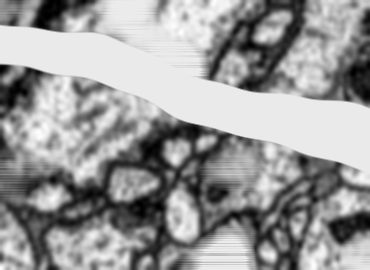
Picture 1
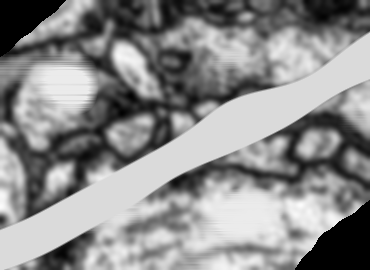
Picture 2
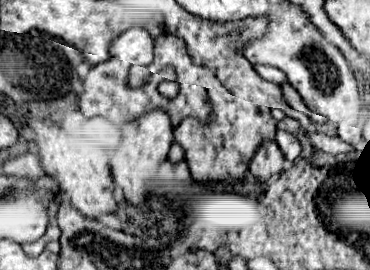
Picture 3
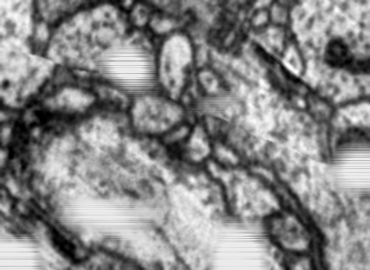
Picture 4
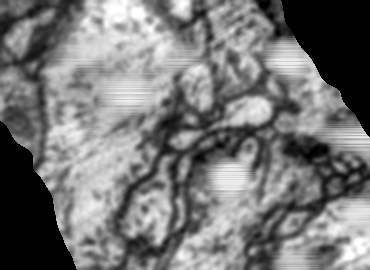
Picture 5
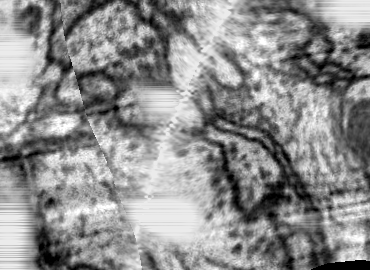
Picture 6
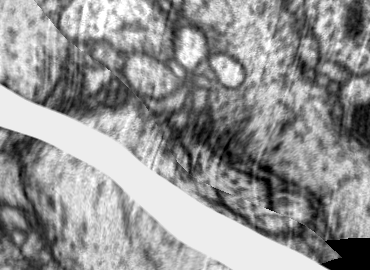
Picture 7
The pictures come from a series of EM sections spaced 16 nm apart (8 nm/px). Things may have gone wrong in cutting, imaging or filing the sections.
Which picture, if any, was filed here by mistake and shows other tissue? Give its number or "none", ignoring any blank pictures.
3

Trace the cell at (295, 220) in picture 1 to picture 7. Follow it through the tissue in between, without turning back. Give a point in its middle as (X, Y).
(308, 48)

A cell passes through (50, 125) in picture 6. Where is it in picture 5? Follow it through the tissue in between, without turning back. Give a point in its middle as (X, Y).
(177, 0)

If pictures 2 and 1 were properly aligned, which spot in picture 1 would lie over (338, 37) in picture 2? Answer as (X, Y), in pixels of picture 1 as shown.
(350, 51)

